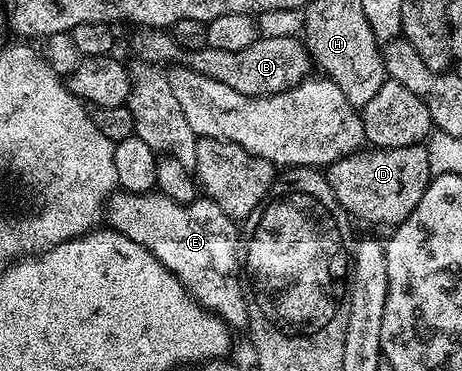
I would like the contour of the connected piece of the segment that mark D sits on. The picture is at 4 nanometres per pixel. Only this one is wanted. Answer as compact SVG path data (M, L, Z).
M420 144L392 150L360 148L326 167L325 177L341 208L352 219L360 218L375 226L394 228L407 219L417 204L421 204L421 196L425 196L425 188L429 188L433 175L427 147Z

